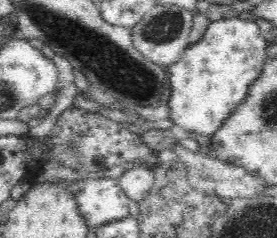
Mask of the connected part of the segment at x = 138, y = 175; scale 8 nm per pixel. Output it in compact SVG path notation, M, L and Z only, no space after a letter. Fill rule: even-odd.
M131 168L116 178L116 187L125 193L130 202L145 203L154 186L154 173L146 168Z

